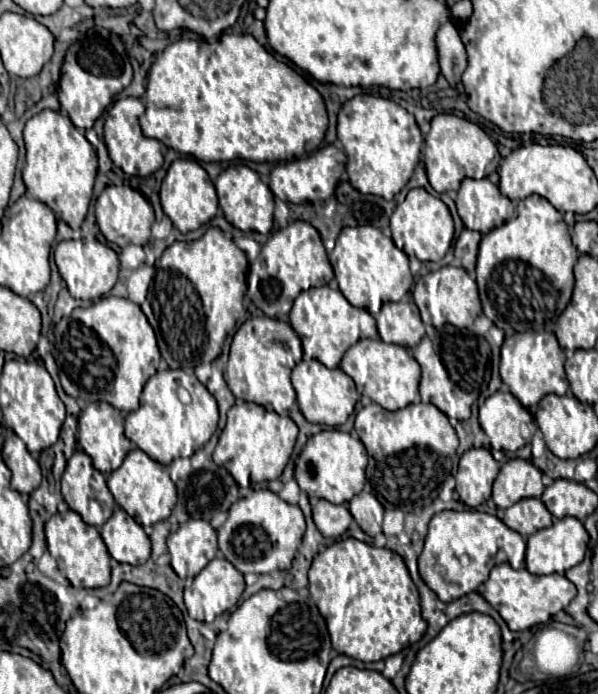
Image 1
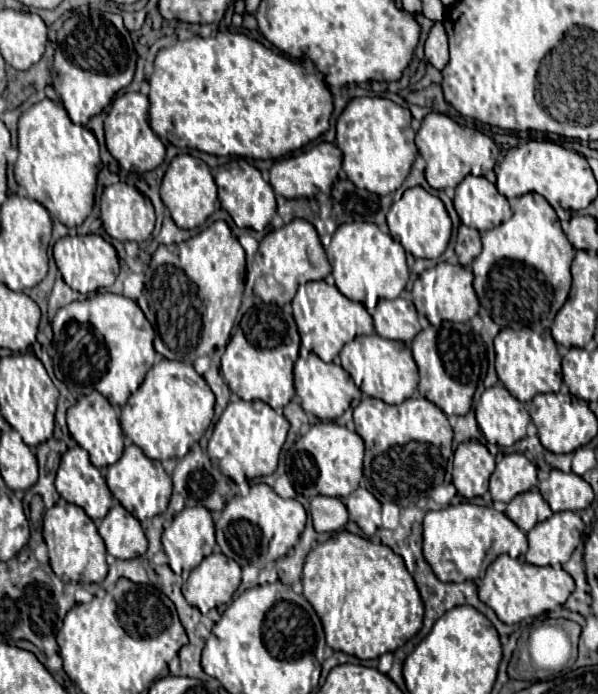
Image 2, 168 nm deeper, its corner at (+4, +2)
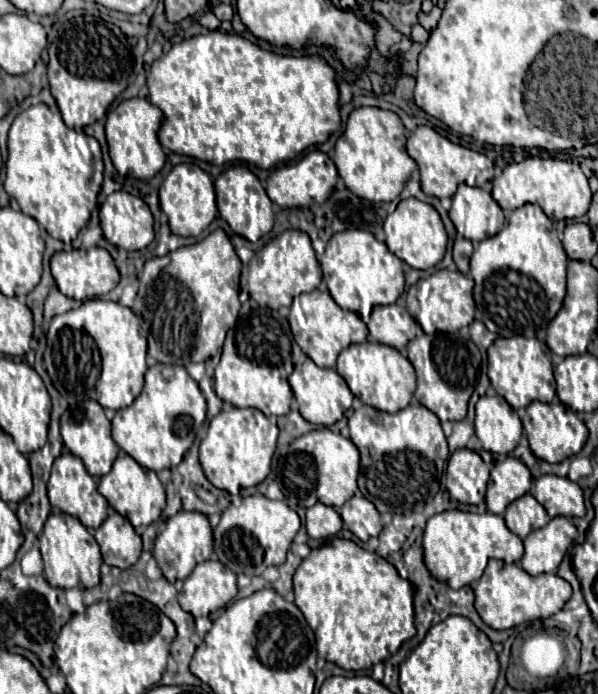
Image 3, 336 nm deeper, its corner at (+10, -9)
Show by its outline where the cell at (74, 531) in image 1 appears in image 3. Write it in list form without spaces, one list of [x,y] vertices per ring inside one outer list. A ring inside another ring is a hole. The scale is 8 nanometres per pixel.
[[[52,512],[44,524],[44,536],[50,542],[48,550],[48,564],[52,568],[54,586],[58,588],[92,588],[100,584],[100,566],[102,554],[94,540],[94,536],[76,520],[64,512]]]

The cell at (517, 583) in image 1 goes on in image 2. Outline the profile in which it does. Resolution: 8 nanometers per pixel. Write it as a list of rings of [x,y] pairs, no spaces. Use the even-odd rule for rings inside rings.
[[[500,555],[486,571],[482,579],[480,599],[494,609],[502,623],[520,623],[526,617],[540,617],[546,611],[564,605],[570,593],[574,591],[574,579],[562,567],[536,567],[518,559],[510,559],[508,555]]]

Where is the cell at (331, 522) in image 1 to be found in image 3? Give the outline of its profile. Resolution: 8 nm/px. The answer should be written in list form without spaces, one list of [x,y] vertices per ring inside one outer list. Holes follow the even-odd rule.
[[[314,504],[306,510],[306,530],[310,538],[332,538],[340,532],[342,518],[340,514],[326,504]]]

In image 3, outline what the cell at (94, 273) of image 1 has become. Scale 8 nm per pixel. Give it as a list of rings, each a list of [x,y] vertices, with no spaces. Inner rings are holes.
[[[88,248],[88,250],[72,250],[72,252],[56,252],[52,256],[52,274],[56,278],[58,290],[74,300],[88,300],[88,298],[96,298],[102,294],[108,294],[112,288],[116,288],[120,274],[118,268],[114,266],[112,256],[108,254],[108,250],[104,248]]]

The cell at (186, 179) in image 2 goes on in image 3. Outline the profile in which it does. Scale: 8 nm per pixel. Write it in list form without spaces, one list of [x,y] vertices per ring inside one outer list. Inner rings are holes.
[[[178,164],[160,184],[160,208],[166,212],[170,228],[178,236],[200,236],[216,218],[216,194],[212,178],[196,164]]]

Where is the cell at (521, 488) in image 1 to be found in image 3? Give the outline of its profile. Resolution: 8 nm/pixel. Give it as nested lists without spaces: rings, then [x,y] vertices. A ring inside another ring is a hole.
[[[508,456],[502,462],[496,462],[490,470],[490,482],[486,492],[486,506],[492,514],[502,514],[508,504],[530,490],[532,474],[518,460]]]

